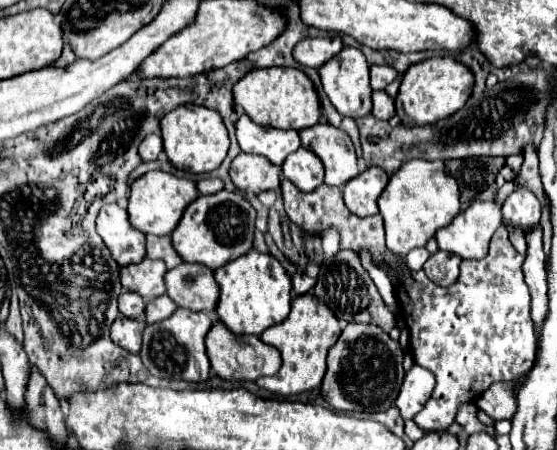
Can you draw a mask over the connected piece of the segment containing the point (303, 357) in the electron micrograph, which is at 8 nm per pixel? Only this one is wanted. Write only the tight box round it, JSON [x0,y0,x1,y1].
[255,293,341,395]

